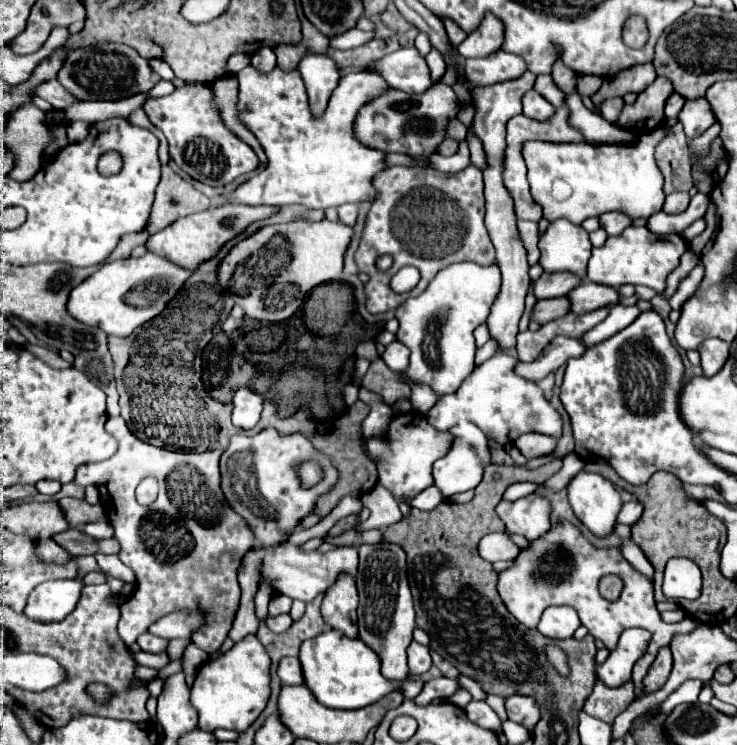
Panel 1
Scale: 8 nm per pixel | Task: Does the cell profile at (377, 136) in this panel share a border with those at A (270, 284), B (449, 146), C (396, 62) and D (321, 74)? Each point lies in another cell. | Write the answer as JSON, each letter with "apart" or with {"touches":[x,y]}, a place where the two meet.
{"A":"apart","B":{"touches":[439,142]},"C":{"touches":[409,92]},"D":"apart"}

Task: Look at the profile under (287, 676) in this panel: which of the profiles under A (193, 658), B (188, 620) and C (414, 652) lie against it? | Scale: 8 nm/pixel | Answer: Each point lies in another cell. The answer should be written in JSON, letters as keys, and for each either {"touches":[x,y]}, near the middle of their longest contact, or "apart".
{"A":"apart","B":"apart","C":"apart"}

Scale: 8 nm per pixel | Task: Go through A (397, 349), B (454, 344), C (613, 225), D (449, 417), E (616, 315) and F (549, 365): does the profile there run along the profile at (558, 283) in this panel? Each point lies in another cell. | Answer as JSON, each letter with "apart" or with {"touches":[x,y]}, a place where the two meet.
{"A":"apart","B":"apart","C":"apart","D":"apart","E":"apart","F":"apart"}

